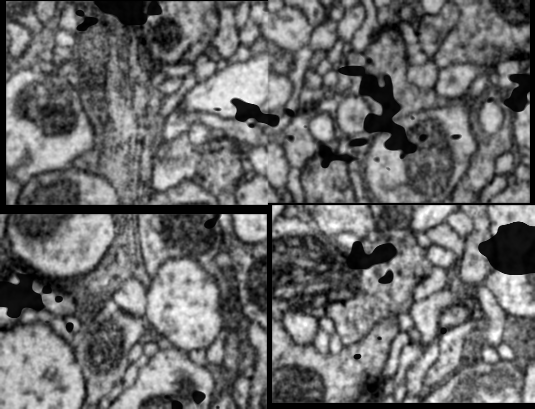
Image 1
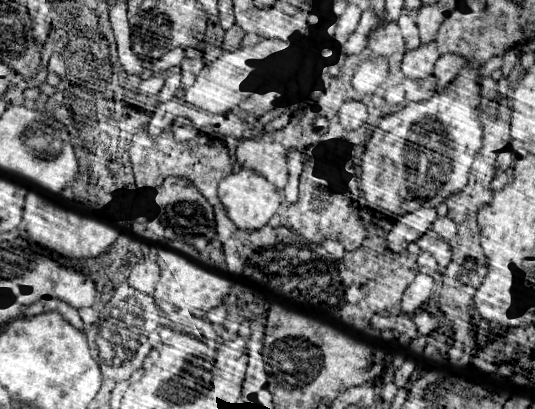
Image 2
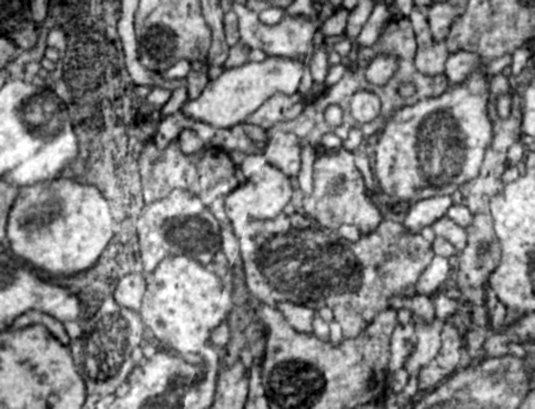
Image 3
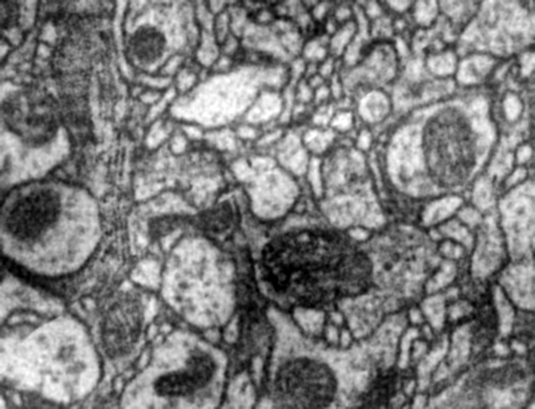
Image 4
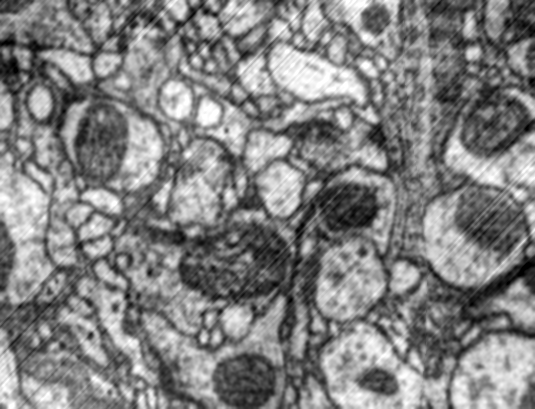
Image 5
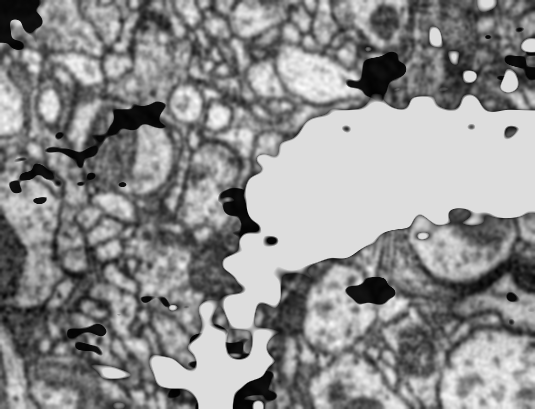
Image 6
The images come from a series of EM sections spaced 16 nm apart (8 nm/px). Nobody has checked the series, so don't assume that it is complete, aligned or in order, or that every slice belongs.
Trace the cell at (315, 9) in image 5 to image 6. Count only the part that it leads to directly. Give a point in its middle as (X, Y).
(324, 27)

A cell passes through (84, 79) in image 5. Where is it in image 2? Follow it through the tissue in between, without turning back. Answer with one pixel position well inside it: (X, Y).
(446, 71)

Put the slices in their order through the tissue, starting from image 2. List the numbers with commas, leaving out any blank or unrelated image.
2, 3, 4, 1, 6, 5

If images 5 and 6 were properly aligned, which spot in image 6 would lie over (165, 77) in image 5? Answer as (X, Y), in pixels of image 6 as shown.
(176, 81)

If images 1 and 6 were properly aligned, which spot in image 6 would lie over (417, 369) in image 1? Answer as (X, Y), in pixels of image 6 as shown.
(132, 362)

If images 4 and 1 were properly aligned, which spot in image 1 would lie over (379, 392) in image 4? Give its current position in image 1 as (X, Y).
(369, 397)

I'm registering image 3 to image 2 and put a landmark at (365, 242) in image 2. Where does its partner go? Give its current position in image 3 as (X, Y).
(381, 226)

